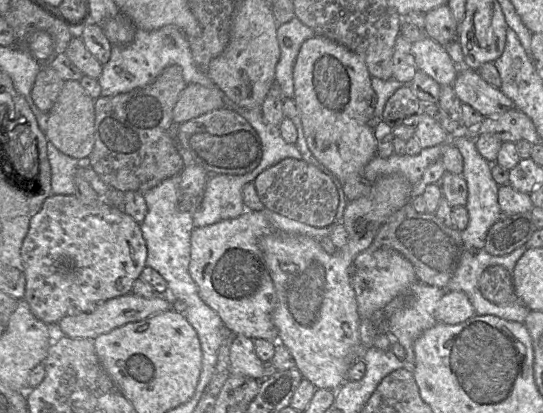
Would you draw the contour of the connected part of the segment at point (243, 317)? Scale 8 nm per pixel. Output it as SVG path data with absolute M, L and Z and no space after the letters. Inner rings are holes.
M245 210L234 219L195 227L191 233L189 273L198 287L201 299L220 316L224 325L232 332L253 340L261 338L278 342L278 331L272 318L277 304L277 294L259 247L260 238L271 230L273 229L262 211L254 210Z

